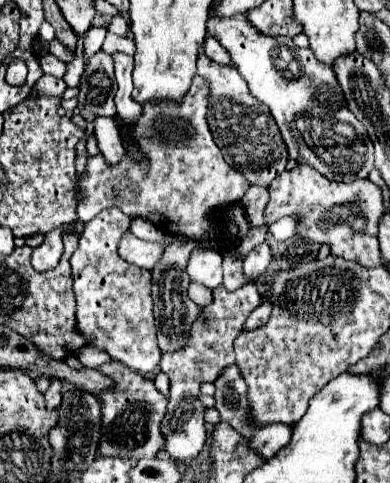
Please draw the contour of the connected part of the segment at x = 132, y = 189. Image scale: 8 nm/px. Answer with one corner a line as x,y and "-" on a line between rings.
196,76
192,80
190,90
186,92
184,100
178,102
160,102
160,104
146,104
144,112
136,126
132,126
132,140
144,150
148,156
144,164
134,164
124,156
124,160
118,166
108,166
98,154
96,158
88,158
86,174
80,182
84,190
84,200
78,204
78,218
82,222
92,220
102,208
116,206
130,218
146,218
152,224
156,224
164,234
180,234
188,236
192,240
198,238
212,238
218,240
218,218
212,218
212,210
218,208
224,202
238,202
242,200
244,192
248,190
248,180
230,168
220,148
214,144
208,122
206,122
206,110
208,110
208,82
204,78

